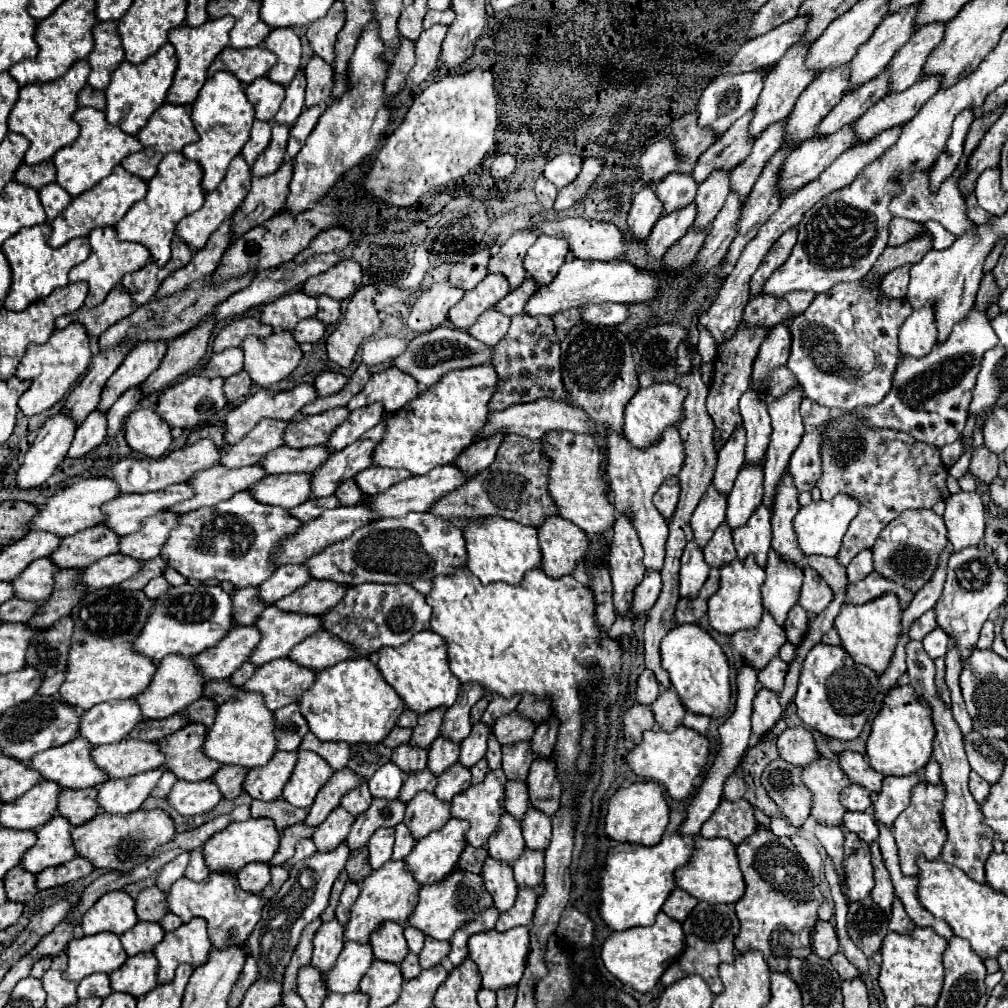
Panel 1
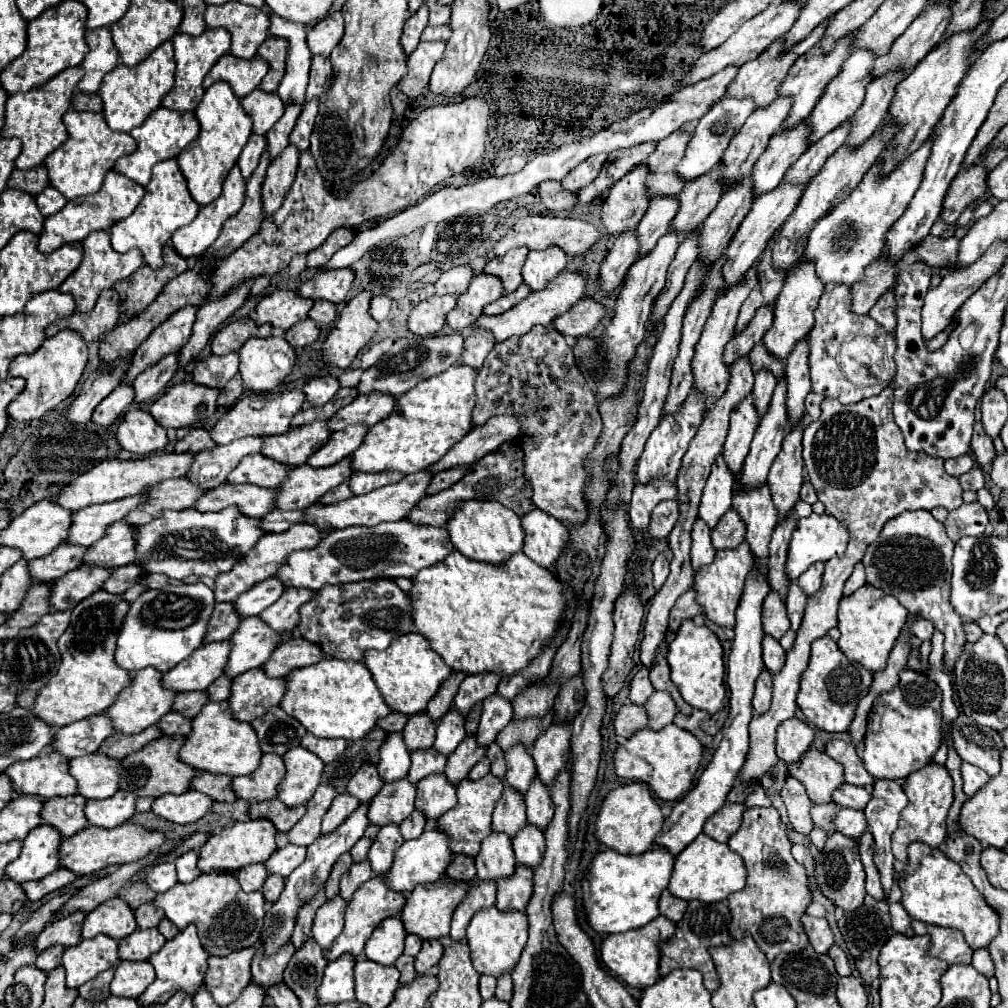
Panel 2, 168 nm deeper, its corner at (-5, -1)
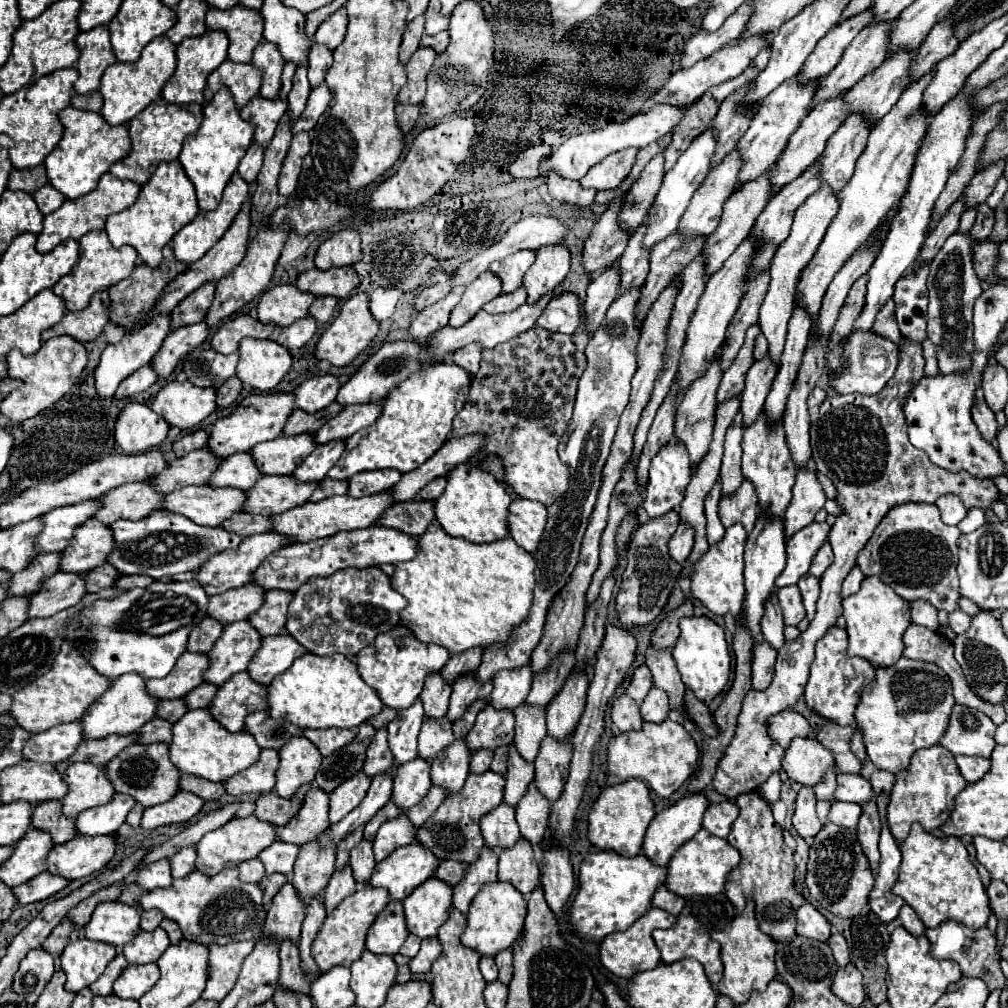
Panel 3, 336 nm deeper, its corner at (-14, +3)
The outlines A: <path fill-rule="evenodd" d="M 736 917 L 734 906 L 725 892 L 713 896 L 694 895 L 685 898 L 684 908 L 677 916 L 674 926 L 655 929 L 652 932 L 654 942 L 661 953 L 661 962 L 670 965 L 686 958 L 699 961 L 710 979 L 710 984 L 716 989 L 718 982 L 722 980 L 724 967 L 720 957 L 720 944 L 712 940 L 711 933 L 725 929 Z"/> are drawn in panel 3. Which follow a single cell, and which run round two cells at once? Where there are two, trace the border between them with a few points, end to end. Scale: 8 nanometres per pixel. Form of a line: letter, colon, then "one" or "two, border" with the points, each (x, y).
A: one

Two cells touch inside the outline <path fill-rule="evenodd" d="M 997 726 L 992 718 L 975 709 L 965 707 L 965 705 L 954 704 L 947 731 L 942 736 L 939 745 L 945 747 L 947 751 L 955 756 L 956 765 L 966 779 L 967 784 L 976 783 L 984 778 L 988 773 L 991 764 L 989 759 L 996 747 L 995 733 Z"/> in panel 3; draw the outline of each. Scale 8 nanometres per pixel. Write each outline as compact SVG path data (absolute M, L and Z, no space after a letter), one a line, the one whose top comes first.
M954 704L947 731L939 745L953 756L978 756L989 760L997 745L996 729L992 718L985 713Z
M958 755L955 756L955 760L967 784L983 779L991 767L990 761L985 757Z

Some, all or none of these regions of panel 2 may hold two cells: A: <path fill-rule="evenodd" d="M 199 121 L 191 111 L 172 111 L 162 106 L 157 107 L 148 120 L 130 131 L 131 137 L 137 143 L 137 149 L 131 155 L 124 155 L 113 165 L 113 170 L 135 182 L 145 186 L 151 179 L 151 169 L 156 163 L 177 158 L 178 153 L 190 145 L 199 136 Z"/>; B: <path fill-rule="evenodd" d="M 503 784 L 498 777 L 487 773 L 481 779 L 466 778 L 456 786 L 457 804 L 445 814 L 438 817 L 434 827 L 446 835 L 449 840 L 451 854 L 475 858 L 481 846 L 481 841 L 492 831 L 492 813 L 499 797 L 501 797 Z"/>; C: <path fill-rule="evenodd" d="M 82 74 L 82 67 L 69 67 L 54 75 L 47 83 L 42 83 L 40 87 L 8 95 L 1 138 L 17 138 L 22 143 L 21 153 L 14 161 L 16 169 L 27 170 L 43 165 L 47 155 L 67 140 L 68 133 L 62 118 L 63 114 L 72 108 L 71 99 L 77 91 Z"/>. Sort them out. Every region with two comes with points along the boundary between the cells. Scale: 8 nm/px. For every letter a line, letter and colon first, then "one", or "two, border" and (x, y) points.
A: one
B: one
C: one

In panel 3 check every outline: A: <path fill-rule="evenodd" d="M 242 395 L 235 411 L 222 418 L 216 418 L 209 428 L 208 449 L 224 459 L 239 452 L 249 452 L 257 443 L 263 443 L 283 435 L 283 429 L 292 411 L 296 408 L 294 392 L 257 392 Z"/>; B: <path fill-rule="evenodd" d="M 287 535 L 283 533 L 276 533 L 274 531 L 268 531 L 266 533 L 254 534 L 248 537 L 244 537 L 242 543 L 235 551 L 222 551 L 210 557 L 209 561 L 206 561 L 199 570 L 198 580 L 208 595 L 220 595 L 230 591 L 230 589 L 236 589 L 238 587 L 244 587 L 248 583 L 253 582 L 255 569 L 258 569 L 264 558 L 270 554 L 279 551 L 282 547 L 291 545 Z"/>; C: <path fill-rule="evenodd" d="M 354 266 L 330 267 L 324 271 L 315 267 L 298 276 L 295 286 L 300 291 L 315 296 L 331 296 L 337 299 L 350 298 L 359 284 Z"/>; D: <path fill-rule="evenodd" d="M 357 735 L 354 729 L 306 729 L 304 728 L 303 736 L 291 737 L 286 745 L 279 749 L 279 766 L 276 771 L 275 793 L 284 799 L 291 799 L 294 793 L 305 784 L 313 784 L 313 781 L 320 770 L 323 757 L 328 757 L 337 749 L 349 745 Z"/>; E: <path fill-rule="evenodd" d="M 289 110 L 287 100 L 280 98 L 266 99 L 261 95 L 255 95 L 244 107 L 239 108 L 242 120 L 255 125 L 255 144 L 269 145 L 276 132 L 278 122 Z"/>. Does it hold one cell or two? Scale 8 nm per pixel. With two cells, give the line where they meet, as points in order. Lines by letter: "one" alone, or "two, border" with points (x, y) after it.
A: one
B: one
C: one
D: two, border (302, 736), (305, 736), (323, 756)
E: one

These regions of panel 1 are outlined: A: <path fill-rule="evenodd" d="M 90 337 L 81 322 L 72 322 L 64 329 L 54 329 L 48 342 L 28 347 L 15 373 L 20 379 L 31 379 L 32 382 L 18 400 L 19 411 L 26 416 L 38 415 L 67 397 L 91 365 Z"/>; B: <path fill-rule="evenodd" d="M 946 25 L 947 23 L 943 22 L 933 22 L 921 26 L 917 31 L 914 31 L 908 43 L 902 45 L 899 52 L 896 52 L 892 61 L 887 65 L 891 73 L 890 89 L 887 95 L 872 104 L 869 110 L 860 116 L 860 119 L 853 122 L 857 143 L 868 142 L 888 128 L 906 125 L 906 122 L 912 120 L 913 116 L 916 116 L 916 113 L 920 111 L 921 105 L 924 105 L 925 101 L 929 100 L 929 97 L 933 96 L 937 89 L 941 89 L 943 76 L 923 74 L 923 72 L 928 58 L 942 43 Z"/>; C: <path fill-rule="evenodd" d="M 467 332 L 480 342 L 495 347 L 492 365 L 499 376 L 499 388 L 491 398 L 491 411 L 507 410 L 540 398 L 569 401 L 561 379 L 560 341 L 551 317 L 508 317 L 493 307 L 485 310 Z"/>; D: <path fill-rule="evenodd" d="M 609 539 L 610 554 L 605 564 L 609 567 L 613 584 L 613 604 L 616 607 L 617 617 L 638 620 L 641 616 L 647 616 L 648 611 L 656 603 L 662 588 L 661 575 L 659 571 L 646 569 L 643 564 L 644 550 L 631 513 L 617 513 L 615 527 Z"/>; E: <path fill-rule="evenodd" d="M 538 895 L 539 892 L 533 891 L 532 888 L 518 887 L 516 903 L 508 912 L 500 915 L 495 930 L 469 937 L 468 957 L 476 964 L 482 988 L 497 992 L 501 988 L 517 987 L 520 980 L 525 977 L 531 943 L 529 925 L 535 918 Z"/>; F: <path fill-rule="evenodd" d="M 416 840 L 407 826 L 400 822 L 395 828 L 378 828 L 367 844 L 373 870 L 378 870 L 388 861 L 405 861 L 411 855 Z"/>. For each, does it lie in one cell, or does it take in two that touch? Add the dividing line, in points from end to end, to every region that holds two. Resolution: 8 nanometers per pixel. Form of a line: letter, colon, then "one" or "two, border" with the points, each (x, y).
A: one
B: two, border (923, 75), (903, 90), (889, 91)
C: two, border (511, 317), (507, 331), (495, 344), (495, 347)
D: two, border (646, 569), (642, 579), (633, 590), (633, 596), (626, 616)
E: two, border (528, 927), (516, 926), (505, 931), (495, 930)
F: two, border (395, 828), (394, 843), (391, 858)

